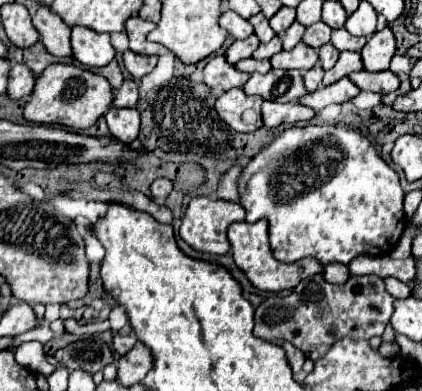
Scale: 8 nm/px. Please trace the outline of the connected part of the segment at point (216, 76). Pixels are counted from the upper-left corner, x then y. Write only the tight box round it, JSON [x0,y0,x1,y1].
[203,56,251,90]

